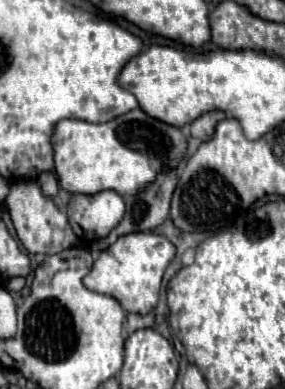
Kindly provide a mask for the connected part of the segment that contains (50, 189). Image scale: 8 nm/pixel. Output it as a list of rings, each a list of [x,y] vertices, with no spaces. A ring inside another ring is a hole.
[[[44,171],[44,173],[38,177],[38,183],[40,183],[40,187],[42,187],[42,191],[44,191],[46,195],[50,195],[50,197],[56,195],[58,183],[56,183],[56,177],[54,177],[52,171]]]

